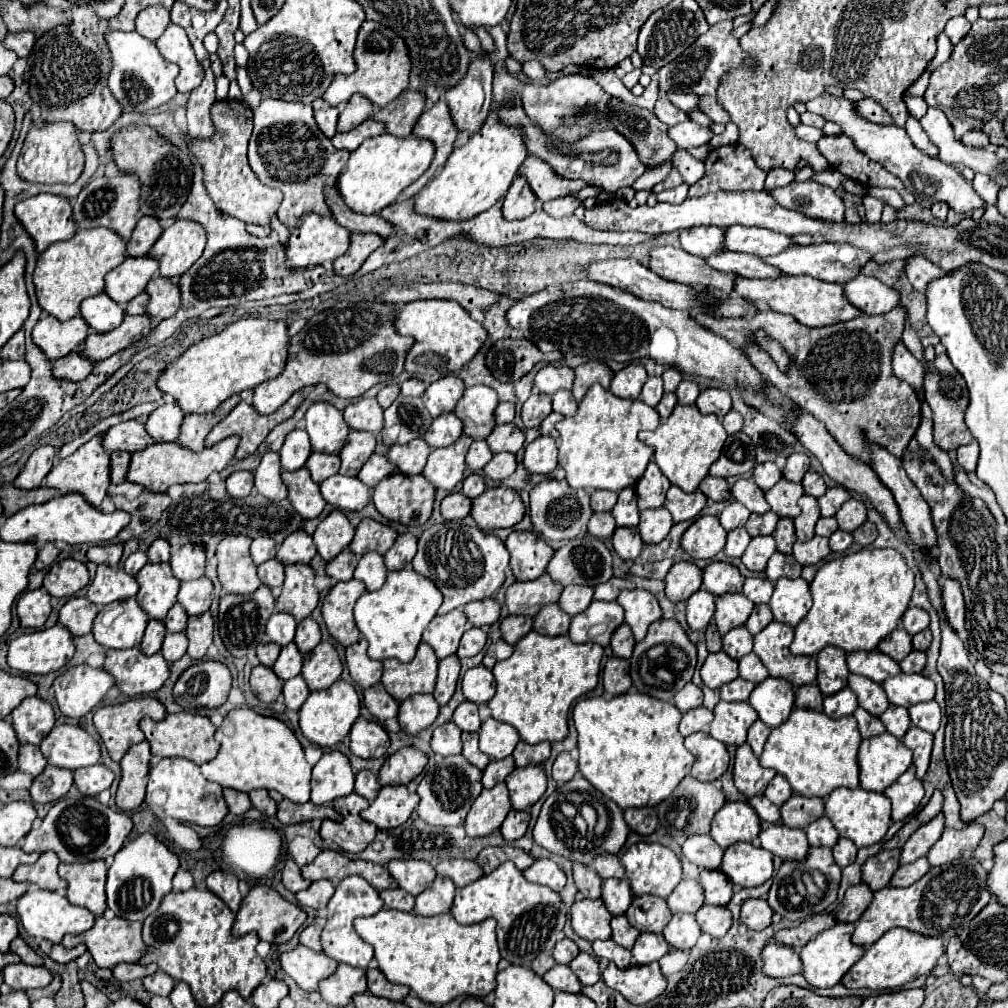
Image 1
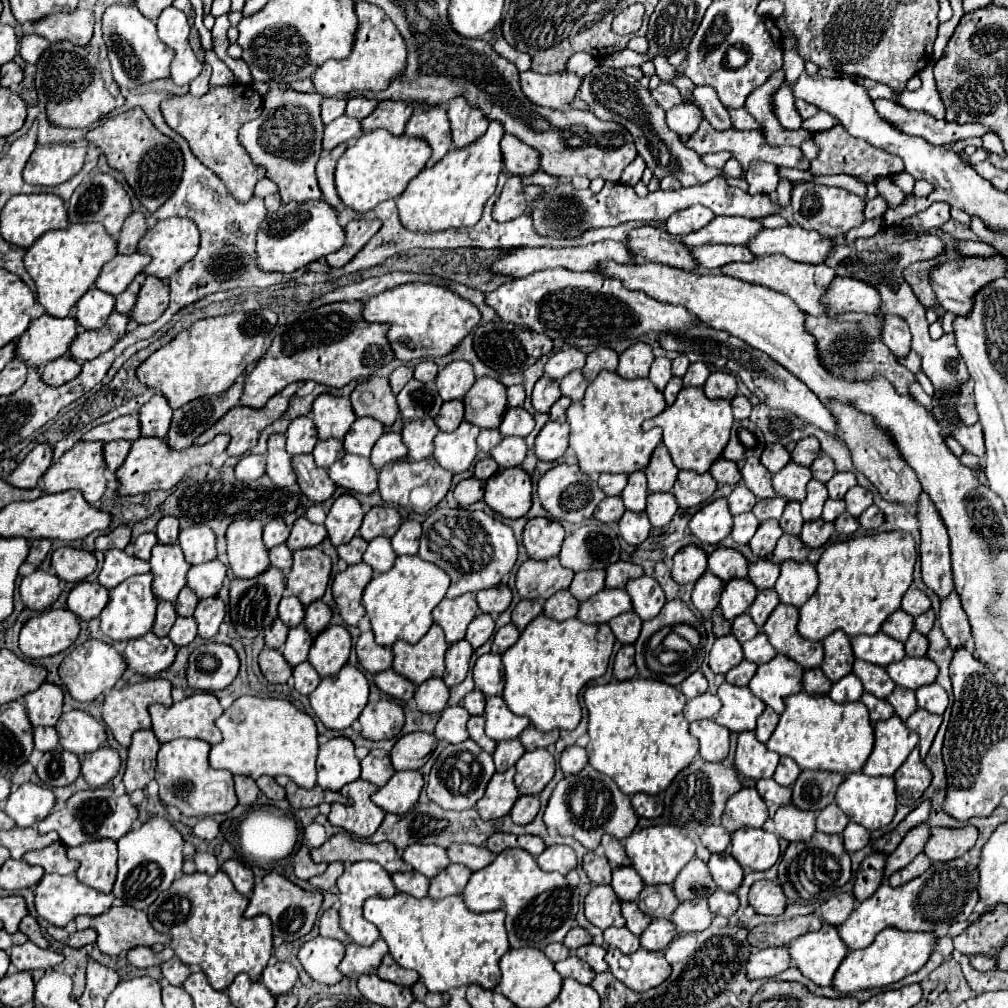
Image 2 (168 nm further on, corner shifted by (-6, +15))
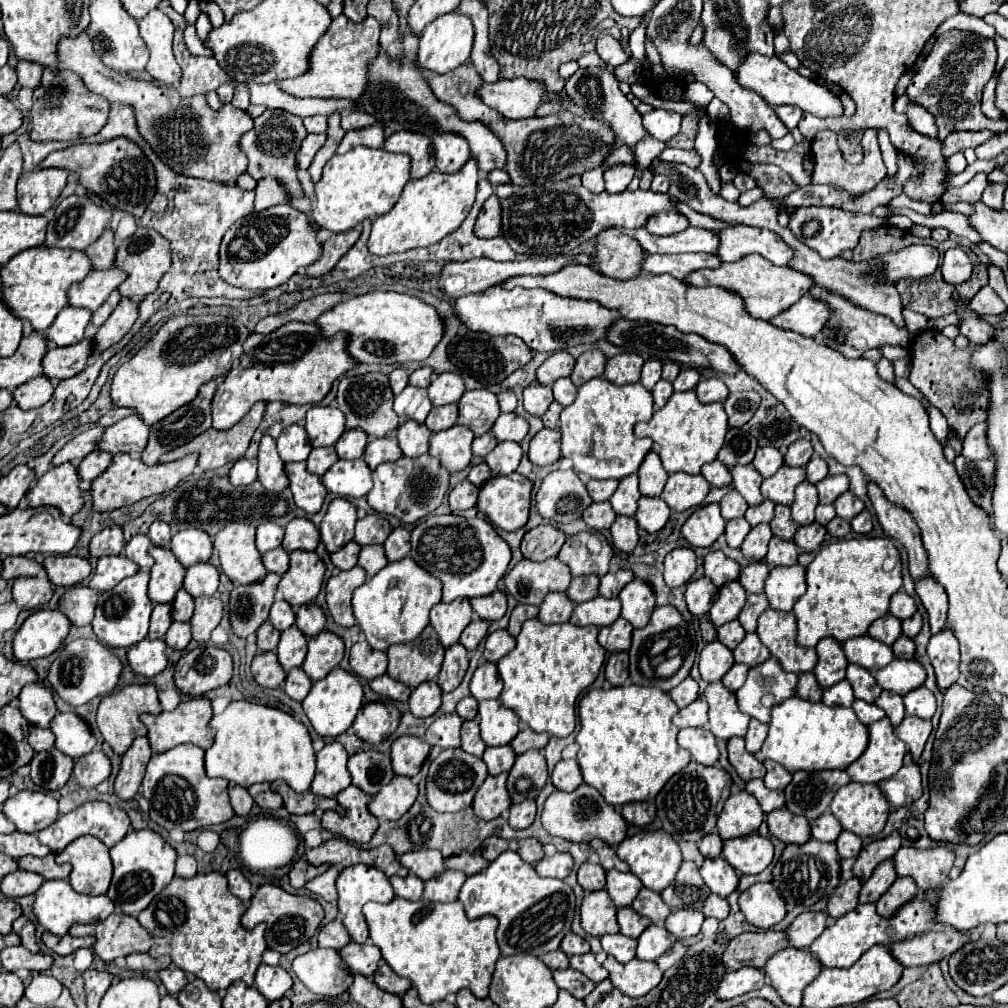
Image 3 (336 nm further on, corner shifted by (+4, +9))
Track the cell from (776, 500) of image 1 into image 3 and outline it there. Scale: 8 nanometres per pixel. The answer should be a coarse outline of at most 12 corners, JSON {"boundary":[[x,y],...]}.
{"boundary":[[781,466],[761,484],[763,498],[793,504],[803,468]]}

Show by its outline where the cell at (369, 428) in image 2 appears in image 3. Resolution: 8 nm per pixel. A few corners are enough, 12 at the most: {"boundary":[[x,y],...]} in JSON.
{"boundary":[[345,430],[335,444],[343,460],[359,460],[369,436]]}

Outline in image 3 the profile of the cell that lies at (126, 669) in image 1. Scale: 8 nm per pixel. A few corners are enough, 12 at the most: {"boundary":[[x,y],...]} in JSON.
{"boundary":[[149,638],[127,650],[135,674],[157,676],[167,666],[163,640]]}

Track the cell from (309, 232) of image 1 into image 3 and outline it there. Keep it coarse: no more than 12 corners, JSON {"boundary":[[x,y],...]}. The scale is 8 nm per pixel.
{"boundary":[[279,204],[223,236],[219,276],[285,284],[321,258],[307,214]]}

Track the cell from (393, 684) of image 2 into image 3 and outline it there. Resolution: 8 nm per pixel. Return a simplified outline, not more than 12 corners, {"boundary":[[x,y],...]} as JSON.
{"boundary":[[387,674],[371,680],[381,696],[407,702],[411,690]]}

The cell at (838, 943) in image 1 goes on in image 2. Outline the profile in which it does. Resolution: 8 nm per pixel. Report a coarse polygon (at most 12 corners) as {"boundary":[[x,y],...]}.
{"boundary":[[837,928],[803,934],[789,944],[799,972],[829,986],[847,948]]}

